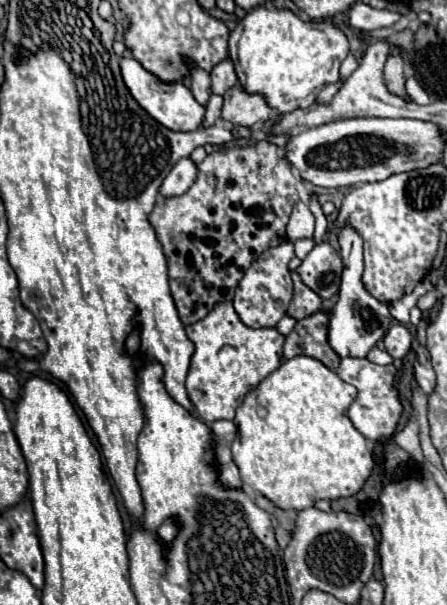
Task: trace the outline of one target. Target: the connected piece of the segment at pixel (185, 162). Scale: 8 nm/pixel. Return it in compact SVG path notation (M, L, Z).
M183 157L165 177L161 185L161 195L163 197L183 195L193 185L195 179L197 179L197 163L191 157Z

